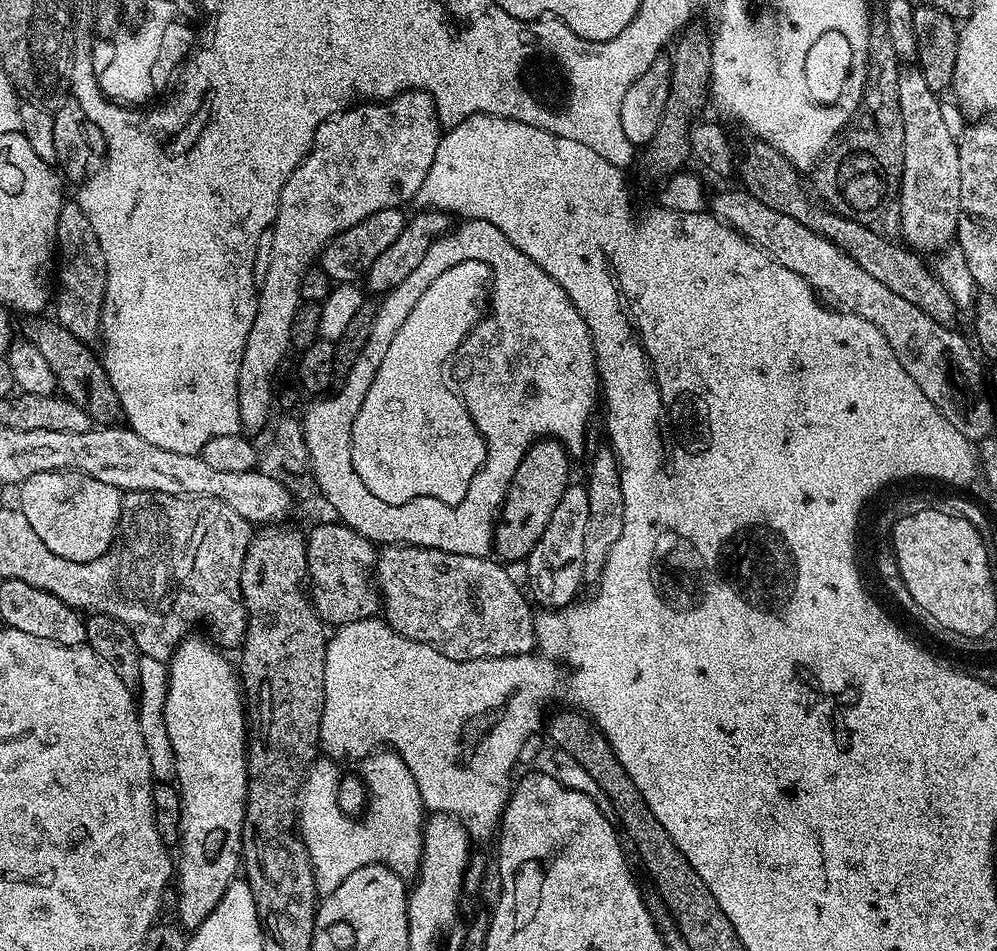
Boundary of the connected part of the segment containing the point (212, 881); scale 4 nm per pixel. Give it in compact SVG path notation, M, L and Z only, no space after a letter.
M196 634L189 635L180 641L166 664L168 689L164 695L164 721L172 757L176 759L174 776L182 802L178 845L180 860L178 856L174 868L174 891L178 902L175 919L184 930L195 930L199 924L206 922L210 910L218 906L222 894L226 894L241 871L244 804L248 801L248 722L242 685L237 669L233 665L231 668L224 657L227 655L215 643L205 640L199 640Z

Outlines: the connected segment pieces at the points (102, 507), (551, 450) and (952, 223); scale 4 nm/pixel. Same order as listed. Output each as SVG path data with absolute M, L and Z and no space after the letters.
M69 470L34 474L19 485L18 492L20 512L26 514L26 522L30 522L34 534L38 534L54 554L70 562L85 564L101 556L112 544L116 525L120 522L122 493L119 488Z
M545 438L531 444L522 462L518 462L518 470L514 470L514 478L510 478L510 486L506 490L506 498L496 521L494 552L501 561L527 561L534 546L538 545L562 494L566 493L570 485L568 460L570 461L570 453L560 441Z
M908 66L898 78L898 110L902 110L904 161L898 193L903 243L917 253L945 251L956 239L962 169L958 163L958 136L944 117L941 97L922 78L919 67Z

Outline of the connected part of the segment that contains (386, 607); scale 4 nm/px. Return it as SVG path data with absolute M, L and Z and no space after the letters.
M413 544L381 547L376 557L374 579L382 597L383 619L399 636L429 644L451 660L527 656L537 647L536 616L523 590L503 567L507 568L488 556L450 554L446 550Z

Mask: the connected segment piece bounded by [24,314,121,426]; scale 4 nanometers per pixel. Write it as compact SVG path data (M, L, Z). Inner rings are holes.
M32 314L27 317L24 324L24 332L29 341L35 344L38 354L46 358L50 365L50 370L54 370L56 387L68 399L74 401L86 414L92 417L93 421L101 425L108 426L113 423L115 416L121 415L120 399L116 396L114 386L104 369L104 361L99 355L91 352L89 345L83 340L74 338L70 330L66 330L55 319L48 318L40 314Z

